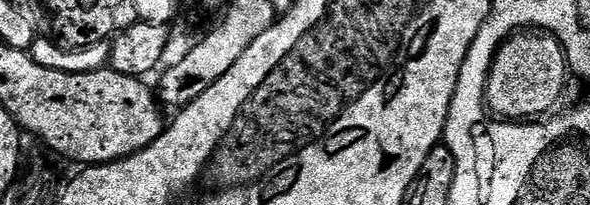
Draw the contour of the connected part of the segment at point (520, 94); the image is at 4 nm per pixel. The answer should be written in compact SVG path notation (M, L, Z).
M518 32L506 40L494 57L494 67L486 81L486 105L491 115L502 120L538 120L563 101L567 86L566 53L558 39L545 32Z

